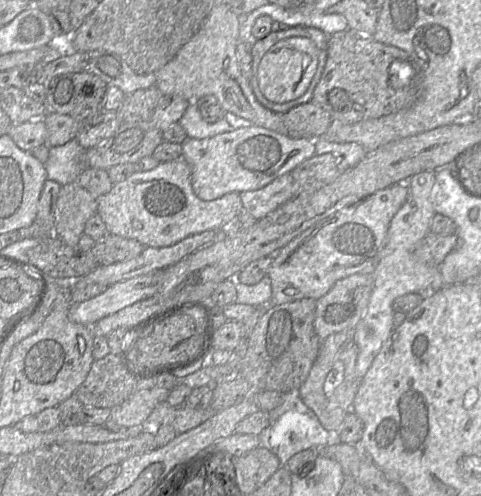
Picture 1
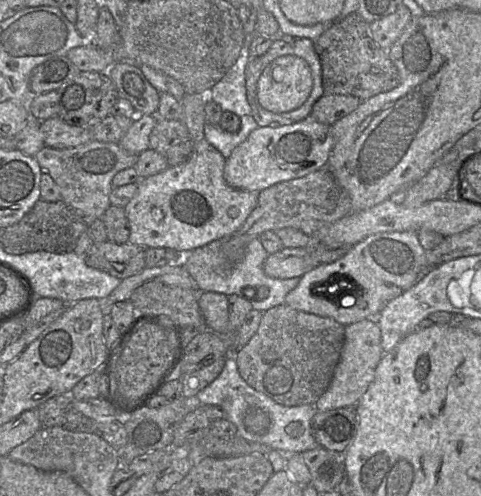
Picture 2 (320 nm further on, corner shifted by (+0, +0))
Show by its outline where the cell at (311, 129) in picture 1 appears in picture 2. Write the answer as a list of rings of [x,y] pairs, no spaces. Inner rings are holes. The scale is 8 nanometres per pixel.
[[[324,94],[312,108],[310,119],[332,125],[355,111],[362,101],[351,95]]]

